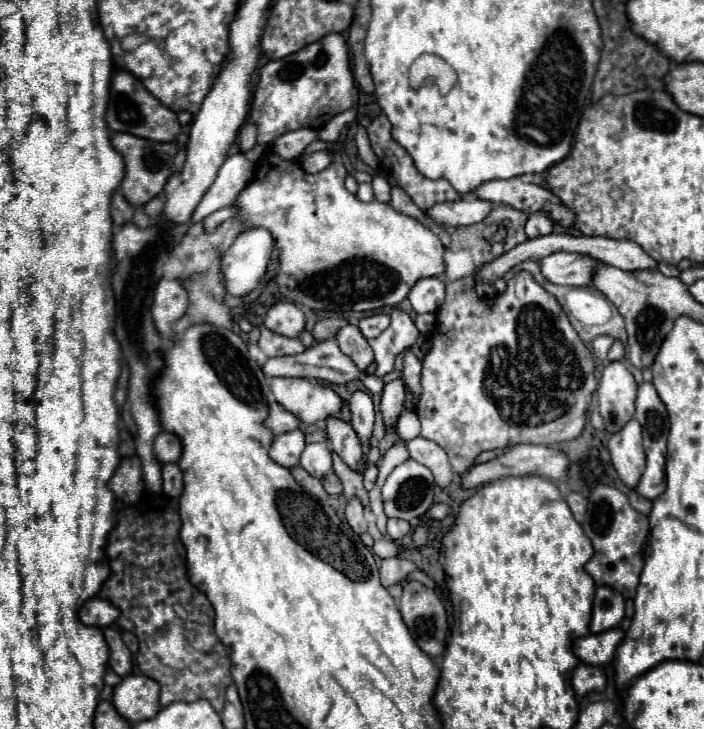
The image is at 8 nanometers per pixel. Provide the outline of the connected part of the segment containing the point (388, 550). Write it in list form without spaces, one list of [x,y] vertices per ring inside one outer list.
[[[379,539],[379,541],[375,541],[373,551],[375,551],[377,557],[387,559],[387,557],[397,557],[403,551],[403,547],[399,543],[391,541],[391,539]]]

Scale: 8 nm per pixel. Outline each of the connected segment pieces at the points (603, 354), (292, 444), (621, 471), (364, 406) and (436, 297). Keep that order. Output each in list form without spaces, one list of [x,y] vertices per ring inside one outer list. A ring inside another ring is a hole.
[[[599,335],[597,339],[593,339],[593,355],[595,355],[597,359],[605,361],[605,359],[607,359],[607,351],[609,351],[611,345],[613,345],[613,339],[611,339],[611,337]]]
[[[295,429],[295,431],[289,431],[289,433],[283,433],[279,435],[271,449],[269,449],[269,455],[273,461],[277,461],[279,465],[291,469],[295,465],[299,465],[299,457],[305,449],[305,439],[303,439],[303,431],[301,429]]]
[[[631,419],[619,433],[609,437],[609,453],[619,479],[633,489],[643,475],[645,453],[641,445],[641,427]]]
[[[357,391],[349,399],[349,411],[351,411],[351,425],[361,441],[361,447],[369,447],[369,439],[373,433],[373,423],[375,423],[375,411],[373,411],[373,401],[367,393]]]
[[[437,277],[419,279],[409,291],[409,301],[417,313],[437,313],[445,301],[445,283]]]

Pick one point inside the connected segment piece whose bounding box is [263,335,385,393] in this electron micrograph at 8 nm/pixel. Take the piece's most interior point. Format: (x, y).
(325, 362)

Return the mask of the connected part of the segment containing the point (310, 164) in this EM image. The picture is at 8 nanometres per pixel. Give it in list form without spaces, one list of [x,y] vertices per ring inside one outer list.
[[[325,149],[325,151],[313,153],[313,155],[303,155],[303,157],[301,157],[301,167],[303,167],[307,173],[319,173],[319,171],[323,171],[331,161],[333,161],[333,157],[331,157],[331,153]]]

